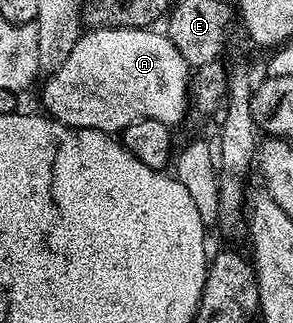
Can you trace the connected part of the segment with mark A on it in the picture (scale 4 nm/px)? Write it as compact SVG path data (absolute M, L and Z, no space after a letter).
M93 28L75 42L75 50L67 54L67 62L48 77L41 92L41 104L46 113L60 124L72 128L90 128L110 134L120 134L127 126L140 120L154 120L176 126L191 108L191 69L175 50L164 31L147 28Z

